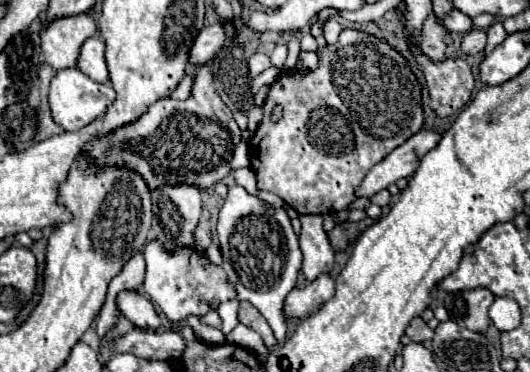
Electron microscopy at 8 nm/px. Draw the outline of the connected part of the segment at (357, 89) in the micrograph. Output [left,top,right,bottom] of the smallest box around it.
[249,29,423,215]

